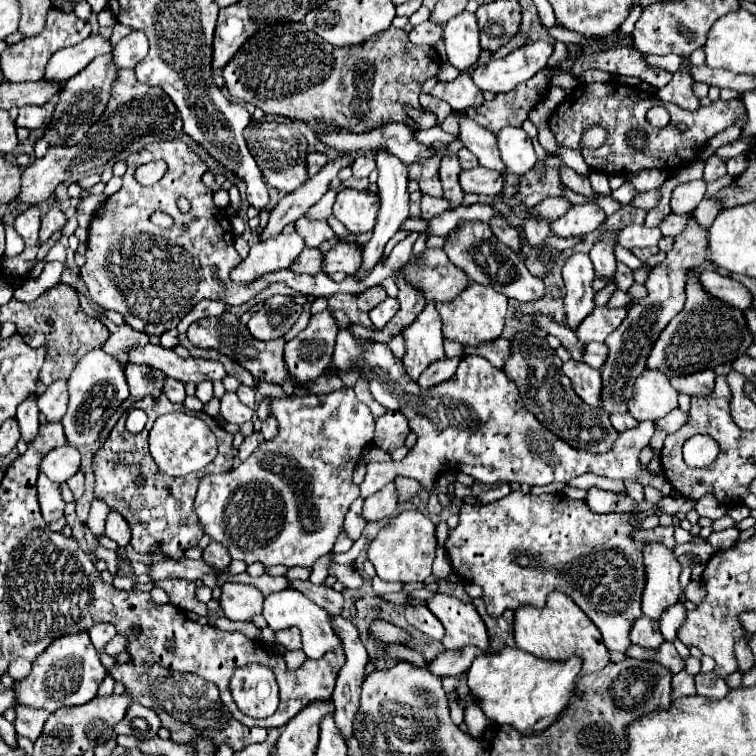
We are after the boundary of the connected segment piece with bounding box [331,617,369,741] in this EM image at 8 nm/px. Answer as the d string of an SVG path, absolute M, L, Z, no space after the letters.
M331 617L331 619L333 627L343 639L343 651L347 657L343 669L337 675L337 685L333 691L333 703L335 703L333 717L337 729L341 729L341 735L345 737L345 741L349 741L353 737L353 721L359 709L361 681L365 679L365 663L369 661L369 655L361 645L357 629L349 619L345 617Z

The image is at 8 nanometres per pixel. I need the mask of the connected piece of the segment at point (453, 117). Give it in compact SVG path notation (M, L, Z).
M453 111L443 123L441 123L441 129L445 131L445 133L451 133L451 135L459 135L459 119L461 119L461 115L457 113L457 111Z

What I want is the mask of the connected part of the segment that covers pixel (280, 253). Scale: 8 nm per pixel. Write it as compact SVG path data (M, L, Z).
M281 233L273 239L267 239L265 243L253 245L249 255L237 265L237 269L231 271L231 279L243 285L249 285L269 271L289 267L303 251L303 247L305 247L305 241L297 233L291 233L291 235Z

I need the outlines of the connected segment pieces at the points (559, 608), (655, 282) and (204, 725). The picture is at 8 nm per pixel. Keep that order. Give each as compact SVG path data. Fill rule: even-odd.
M549 593L547 605L543 609L521 607L515 611L515 643L517 649L527 651L539 659L547 661L567 661L573 655L583 659L579 677L601 671L609 663L609 651L601 641L599 629L585 617L585 613L573 603L565 593Z
M691 213L689 225L685 225L685 229L675 237L673 249L667 253L665 261L653 267L649 279L645 281L647 295L629 307L629 313L621 323L621 327L605 339L605 343L609 345L609 357L601 369L601 375L603 375L603 409L609 415L627 413L627 401L631 397L633 383L637 375L645 369L649 351L653 349L659 333L667 327L667 323L683 309L687 271L693 265L701 265L705 259L707 259L707 229L703 229Z
M127 665L121 669L121 679L131 691L133 701L159 713L161 725L171 731L171 739L177 743L187 743L195 735L203 735L211 737L215 745L229 743L235 751L241 751L251 743L263 743L267 739L265 729L249 729L239 721L233 721L233 715L219 699L219 689L213 683L207 687L207 681L199 675L165 669L161 665Z

